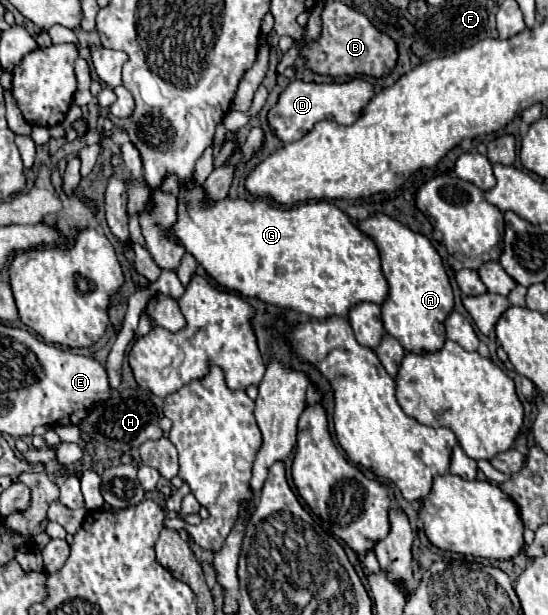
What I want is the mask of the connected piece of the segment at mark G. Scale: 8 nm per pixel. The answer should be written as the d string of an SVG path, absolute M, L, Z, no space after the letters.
M166 176L164 192L178 196L178 222L170 234L178 236L184 248L204 266L204 270L224 288L236 290L246 298L260 298L268 304L292 308L316 320L332 316L346 318L360 302L382 304L388 298L388 282L380 268L380 254L376 242L362 234L358 226L332 202L306 202L292 208L274 208L266 200L230 200L224 198L212 208L202 204L202 188L180 188L176 176Z

